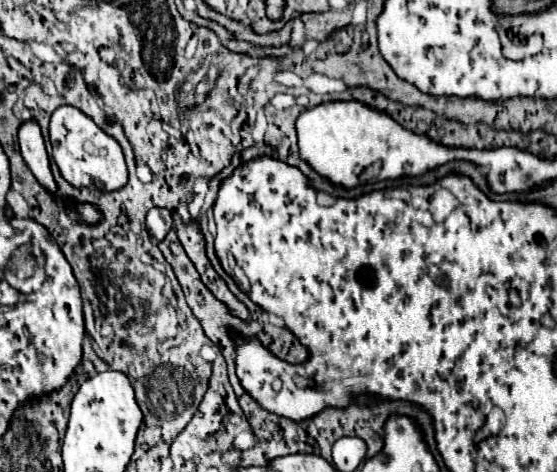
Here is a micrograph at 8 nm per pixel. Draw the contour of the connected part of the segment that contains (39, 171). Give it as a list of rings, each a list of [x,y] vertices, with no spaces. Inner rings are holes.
[[[27,120],[27,122],[21,124],[19,146],[21,146],[21,156],[27,162],[33,176],[45,188],[49,188],[49,192],[53,192],[57,186],[53,184],[53,176],[51,176],[51,170],[49,170],[49,158],[47,158],[47,152],[45,152],[41,128],[35,120]]]

